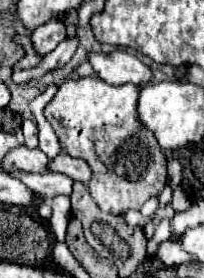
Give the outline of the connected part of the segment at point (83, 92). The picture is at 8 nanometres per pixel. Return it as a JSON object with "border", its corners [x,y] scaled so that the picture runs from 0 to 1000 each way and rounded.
{"border":[[[431,273],[431,281],[382,281],[382,288],[333,281],[294,302],[275,345],[245,360],[245,374],[216,396],[225,432],[245,439],[245,453],[265,460],[304,518],[304,547],[363,568],[412,568],[461,612],[461,633],[431,662],[451,719],[490,741],[490,755],[539,763],[539,770],[578,770],[627,748],[686,755],[706,727],[735,719],[745,705],[775,705],[824,655],[824,633],[814,633],[824,576],[775,504],[755,504],[755,482],[725,460],[696,460],[696,439],[676,432],[676,331],[686,317],[667,302],[549,309],[490,288],[480,273]]]}

